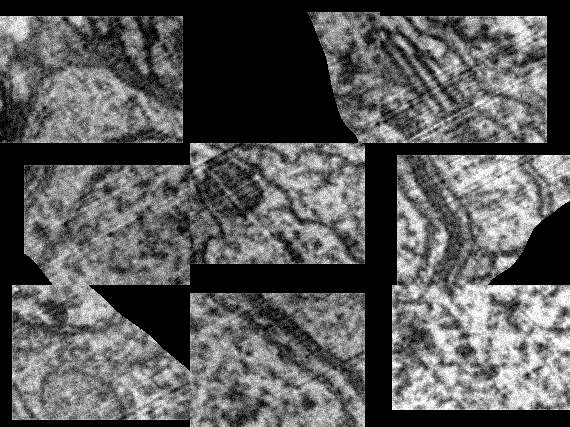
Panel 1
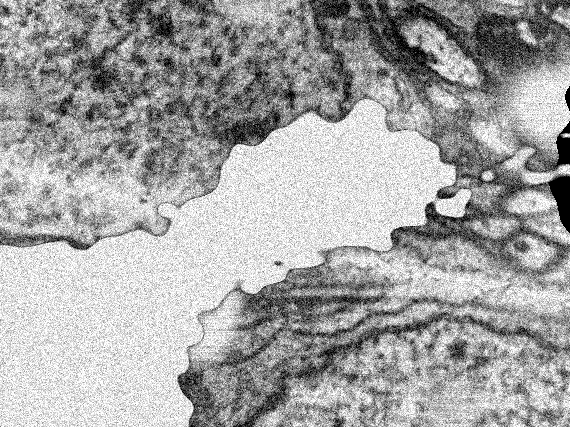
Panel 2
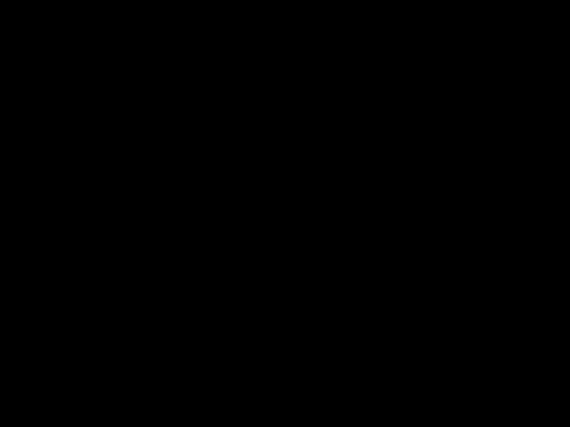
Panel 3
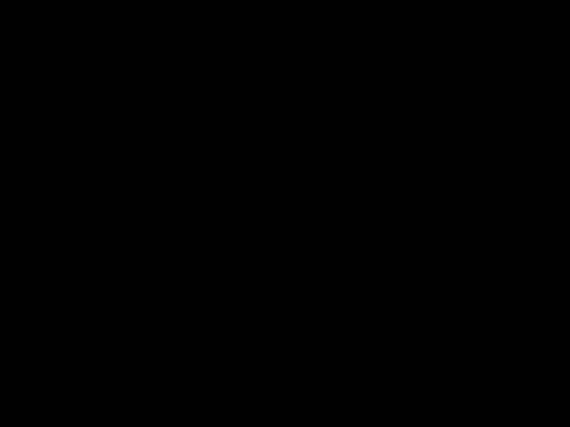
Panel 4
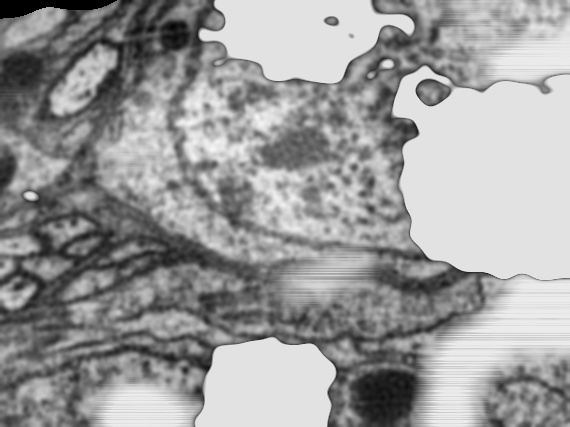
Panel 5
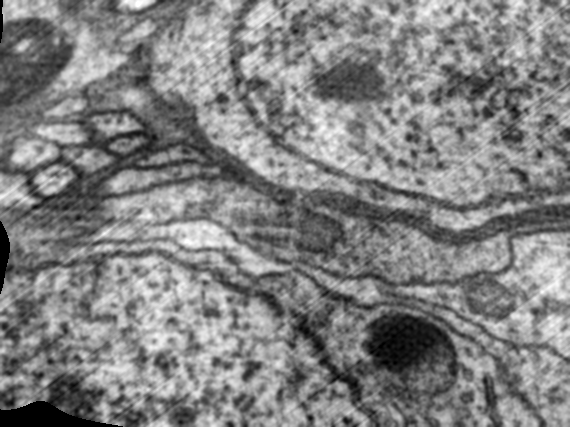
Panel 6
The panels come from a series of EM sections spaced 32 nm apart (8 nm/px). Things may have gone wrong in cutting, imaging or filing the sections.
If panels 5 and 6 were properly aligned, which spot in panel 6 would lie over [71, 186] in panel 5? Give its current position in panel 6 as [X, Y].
[122, 83]

